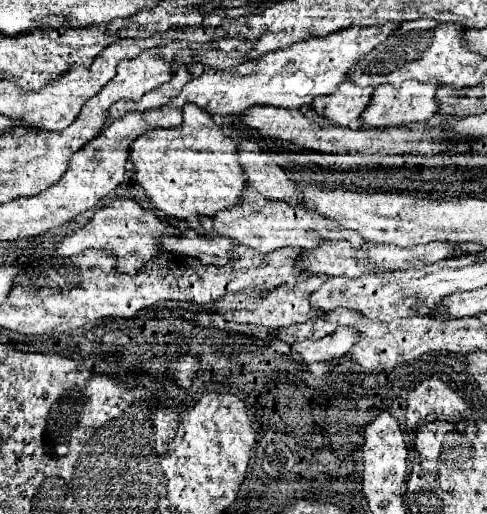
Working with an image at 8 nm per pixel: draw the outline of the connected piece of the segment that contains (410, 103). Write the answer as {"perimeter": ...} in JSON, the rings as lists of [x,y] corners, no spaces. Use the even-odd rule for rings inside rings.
{"perimeter":[[[407,80],[401,84],[401,88],[391,88],[389,84],[383,84],[373,90],[371,102],[367,108],[361,112],[359,122],[363,128],[389,128],[389,126],[399,126],[405,122],[427,122],[437,114],[437,104],[435,104],[435,88],[437,84],[421,84],[417,80]]]}

